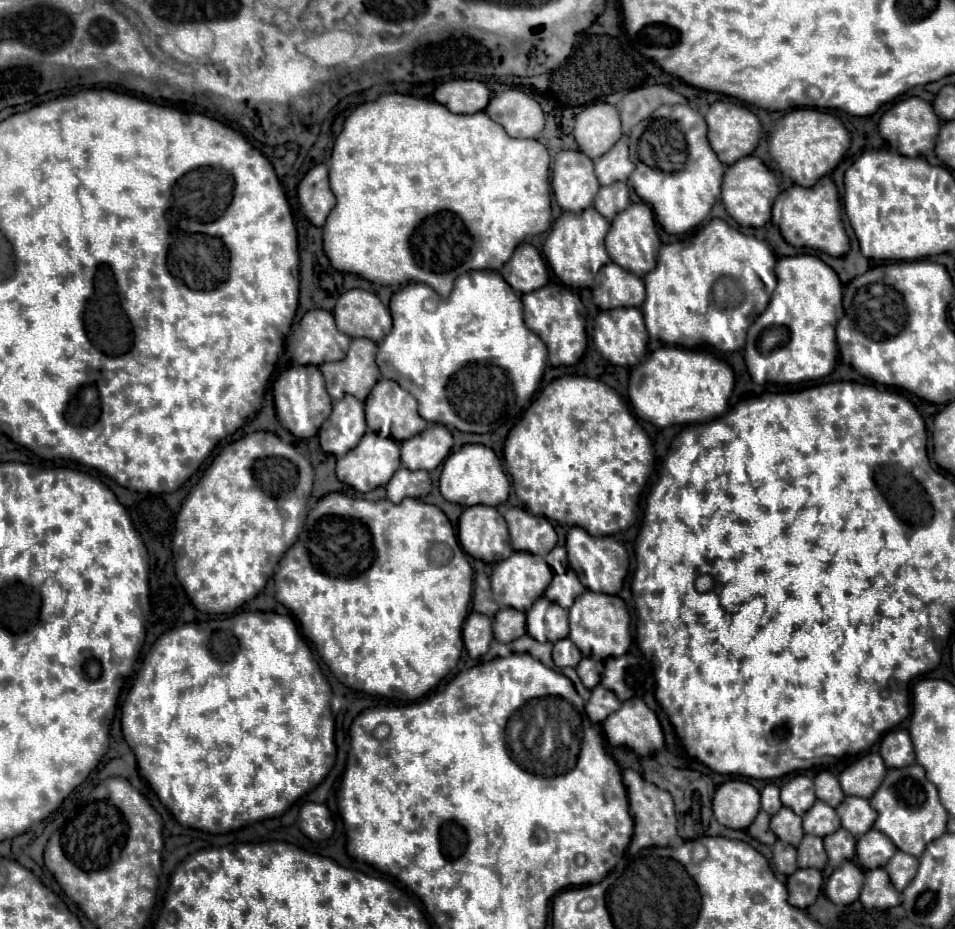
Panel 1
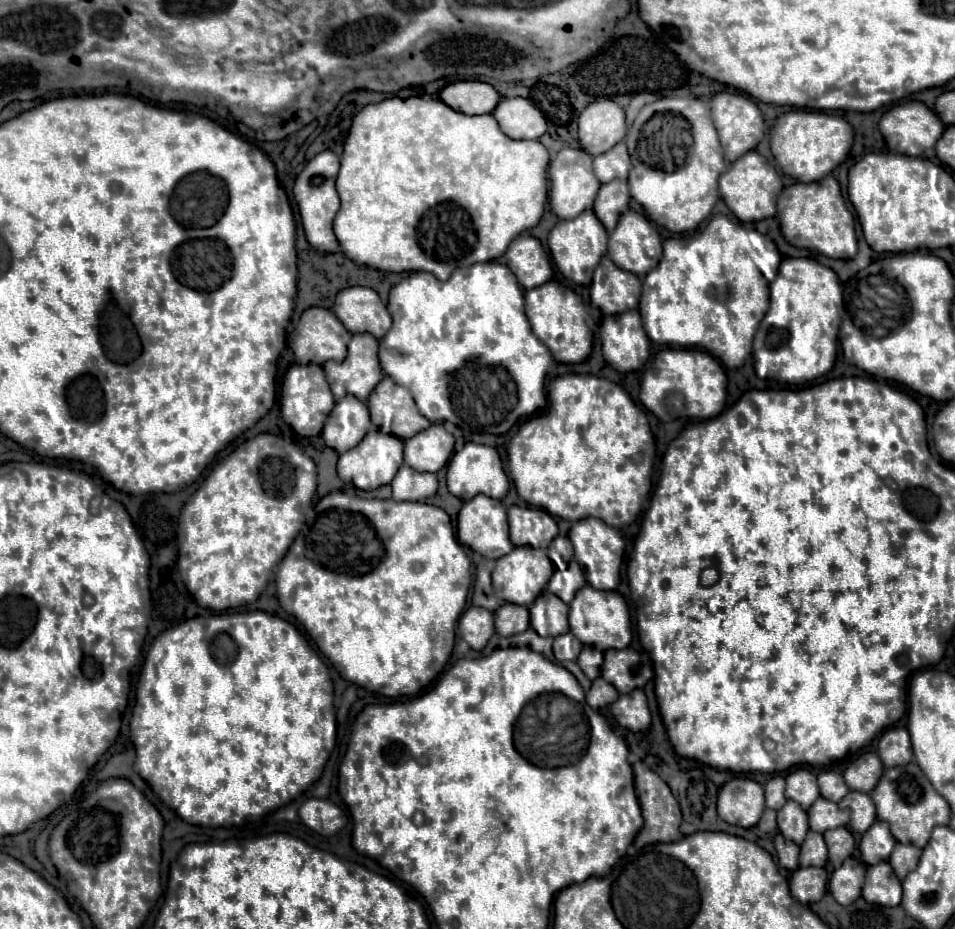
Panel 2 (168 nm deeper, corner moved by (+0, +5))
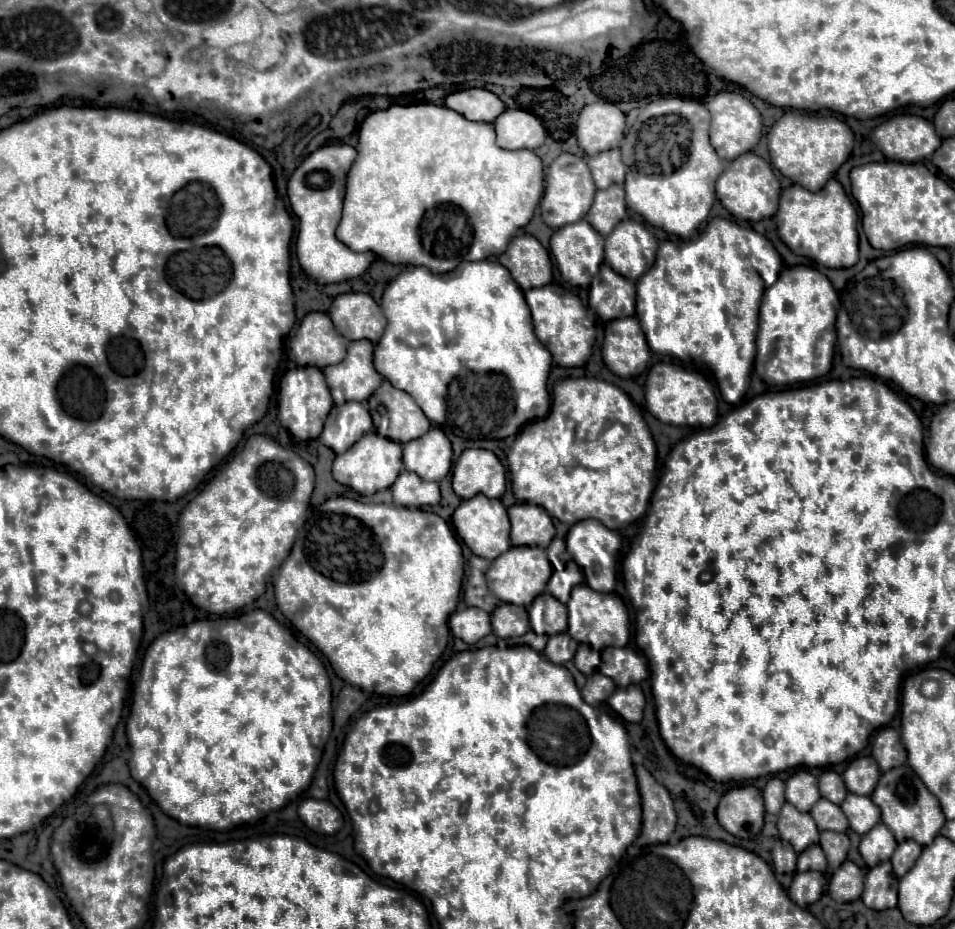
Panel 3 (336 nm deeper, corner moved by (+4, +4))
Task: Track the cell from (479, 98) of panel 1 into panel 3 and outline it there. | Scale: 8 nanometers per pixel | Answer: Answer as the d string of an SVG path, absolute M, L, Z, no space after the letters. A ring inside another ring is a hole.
M484 88L454 92L446 96L446 106L472 122L488 122L488 124L494 122L506 108L496 94Z

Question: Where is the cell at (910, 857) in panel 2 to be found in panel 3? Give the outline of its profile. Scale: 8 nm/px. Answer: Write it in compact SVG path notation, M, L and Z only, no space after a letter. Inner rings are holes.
M908 840L908 842L898 844L896 852L894 852L892 858L890 858L892 868L894 868L894 872L896 872L898 878L902 878L902 876L904 876L904 874L914 866L916 858L920 856L920 852L922 852L922 846L920 846L918 842Z

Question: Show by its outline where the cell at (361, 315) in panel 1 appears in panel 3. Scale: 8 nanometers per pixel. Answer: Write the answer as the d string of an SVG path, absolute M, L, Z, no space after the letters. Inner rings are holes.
M362 292L340 294L332 302L328 314L336 330L340 330L340 334L344 334L348 340L368 338L376 344L386 328L386 318L380 306L372 300L370 294Z

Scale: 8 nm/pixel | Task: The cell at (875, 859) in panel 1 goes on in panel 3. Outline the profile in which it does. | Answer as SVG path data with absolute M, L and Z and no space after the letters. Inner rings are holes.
M882 822L876 824L868 834L862 836L860 854L870 868L878 866L880 862L888 862L894 850L896 850L896 840Z

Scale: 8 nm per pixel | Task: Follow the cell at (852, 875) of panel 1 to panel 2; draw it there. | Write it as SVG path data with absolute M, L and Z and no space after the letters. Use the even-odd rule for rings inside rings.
M848 857L842 867L832 873L830 893L840 905L850 905L860 897L860 889L864 885L864 871L866 869L856 859Z

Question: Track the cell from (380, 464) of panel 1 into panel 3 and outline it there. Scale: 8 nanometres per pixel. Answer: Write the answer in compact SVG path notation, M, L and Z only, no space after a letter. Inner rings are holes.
M376 432L364 434L364 438L356 442L356 446L336 456L332 464L334 480L344 486L350 486L352 490L356 490L362 496L372 496L378 490L390 488L392 482L398 478L400 470L402 470L402 446L388 438L380 438Z

